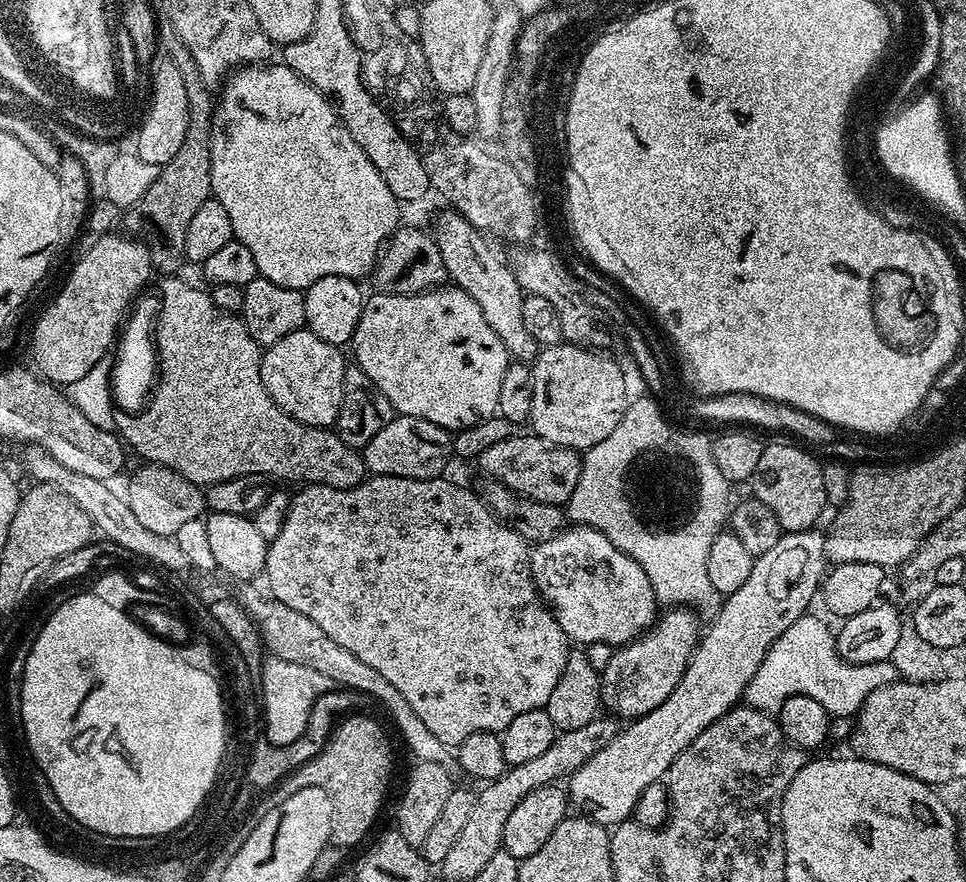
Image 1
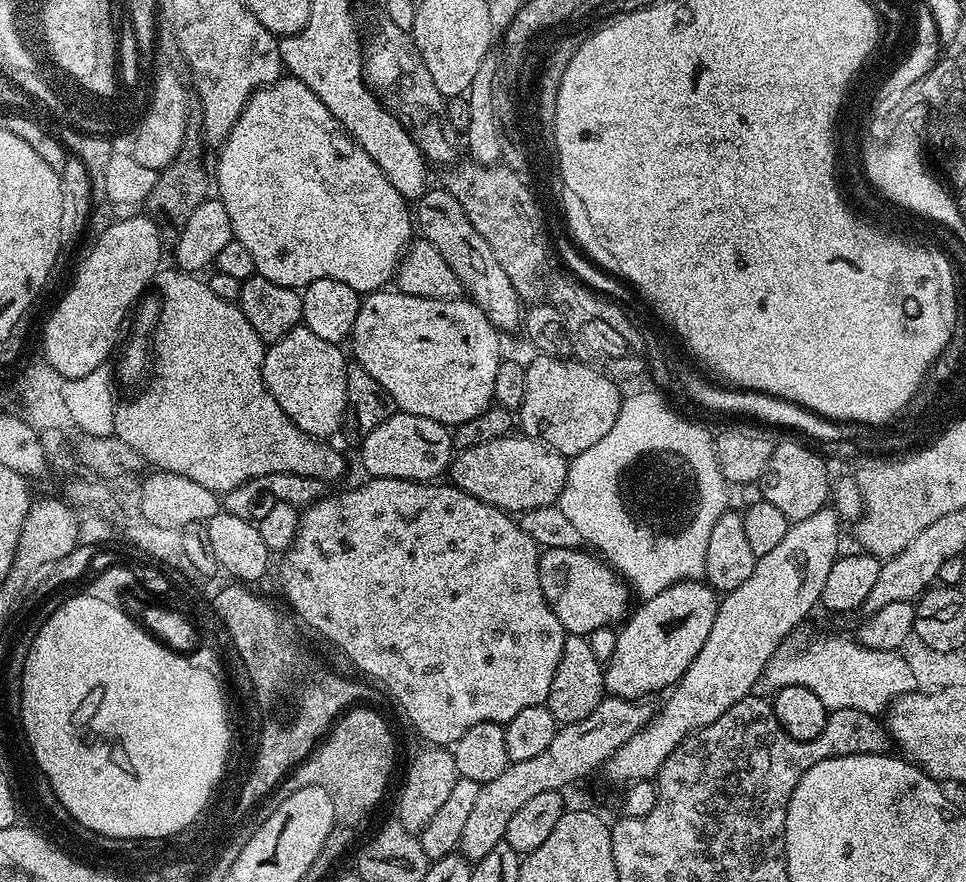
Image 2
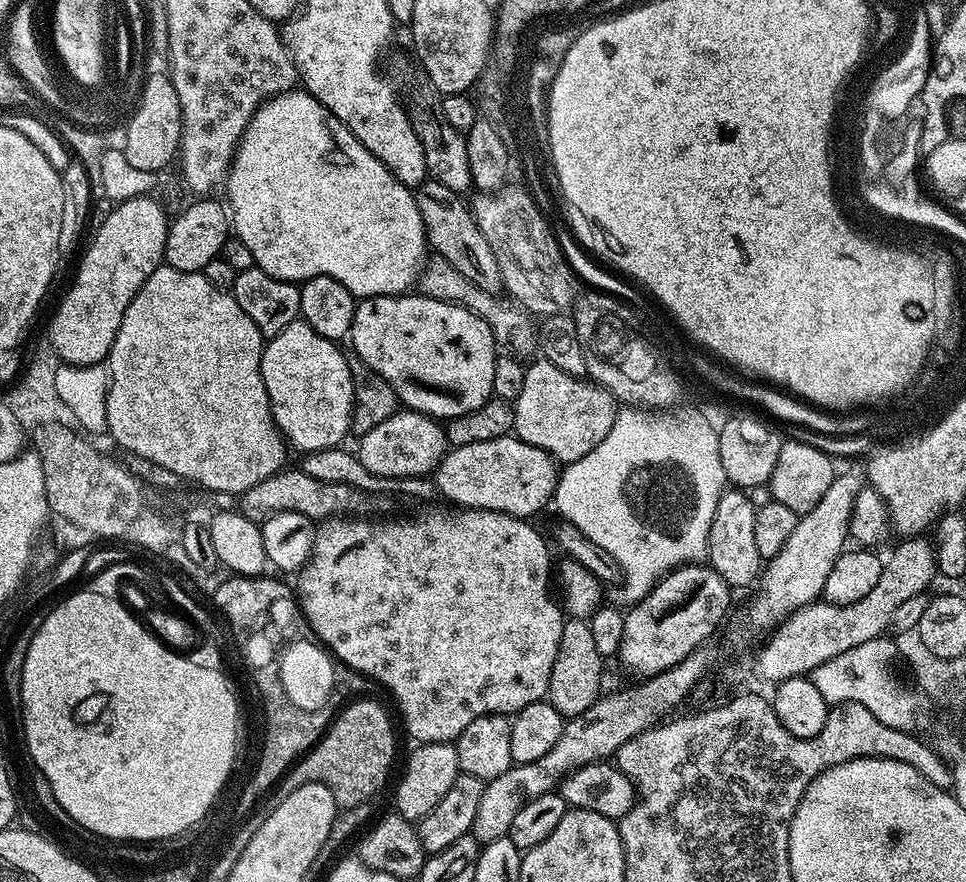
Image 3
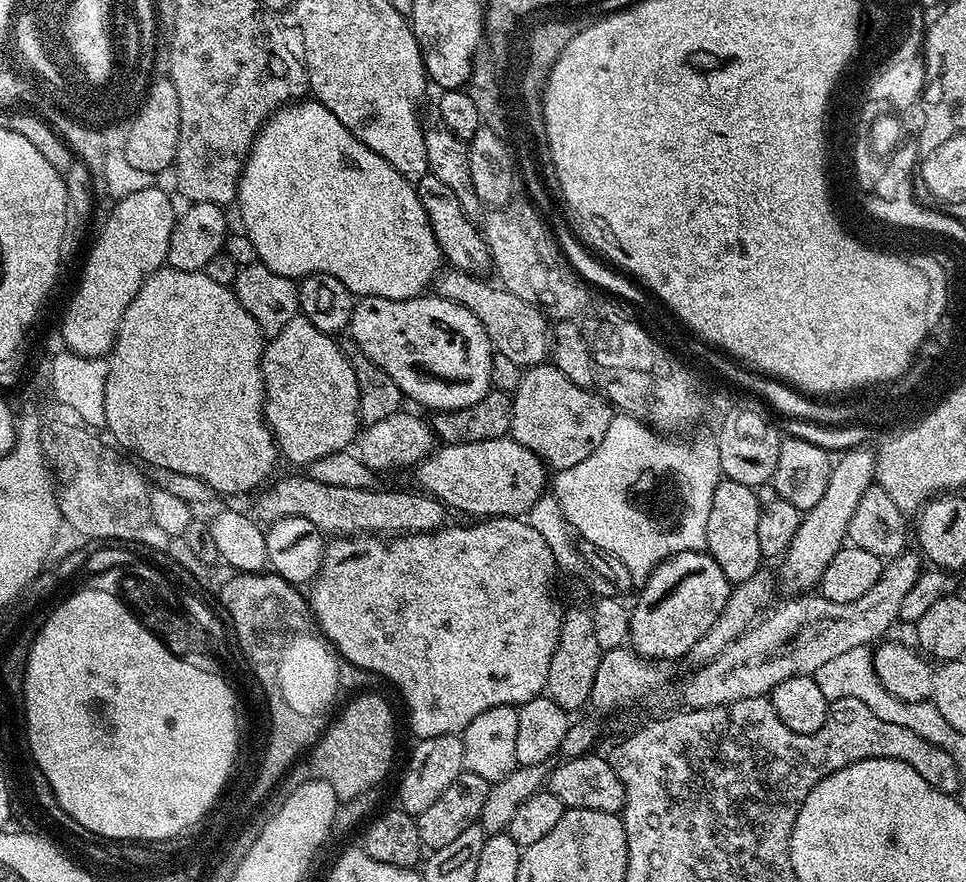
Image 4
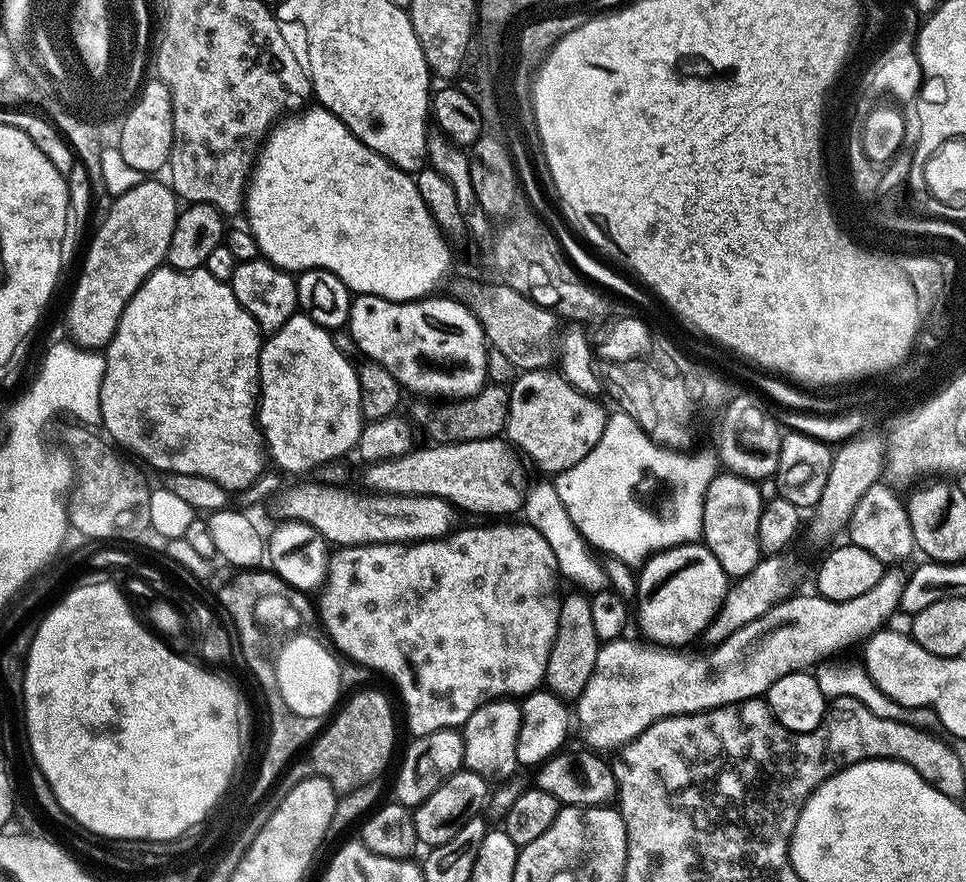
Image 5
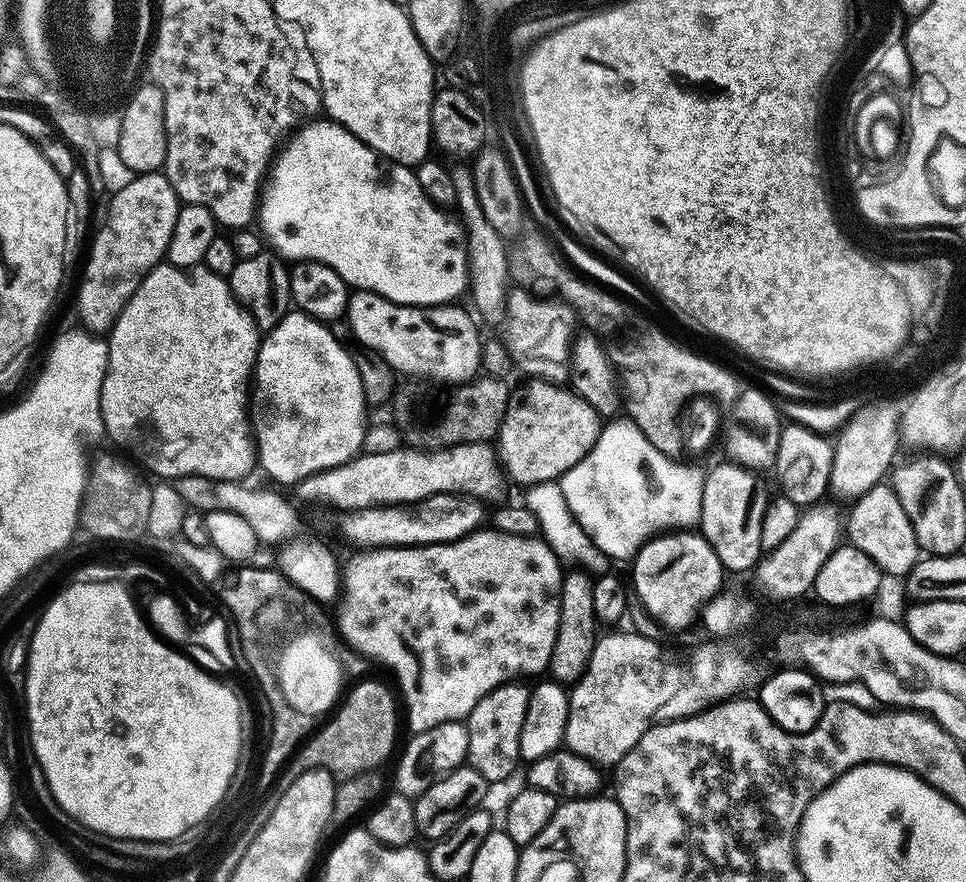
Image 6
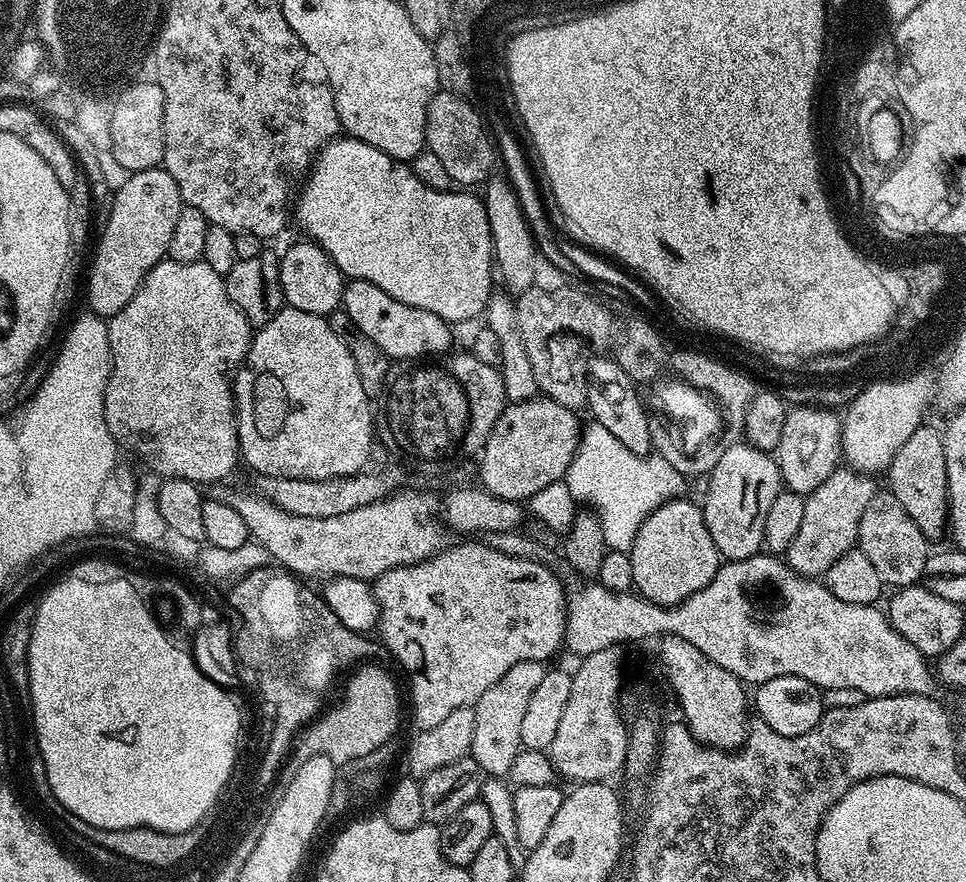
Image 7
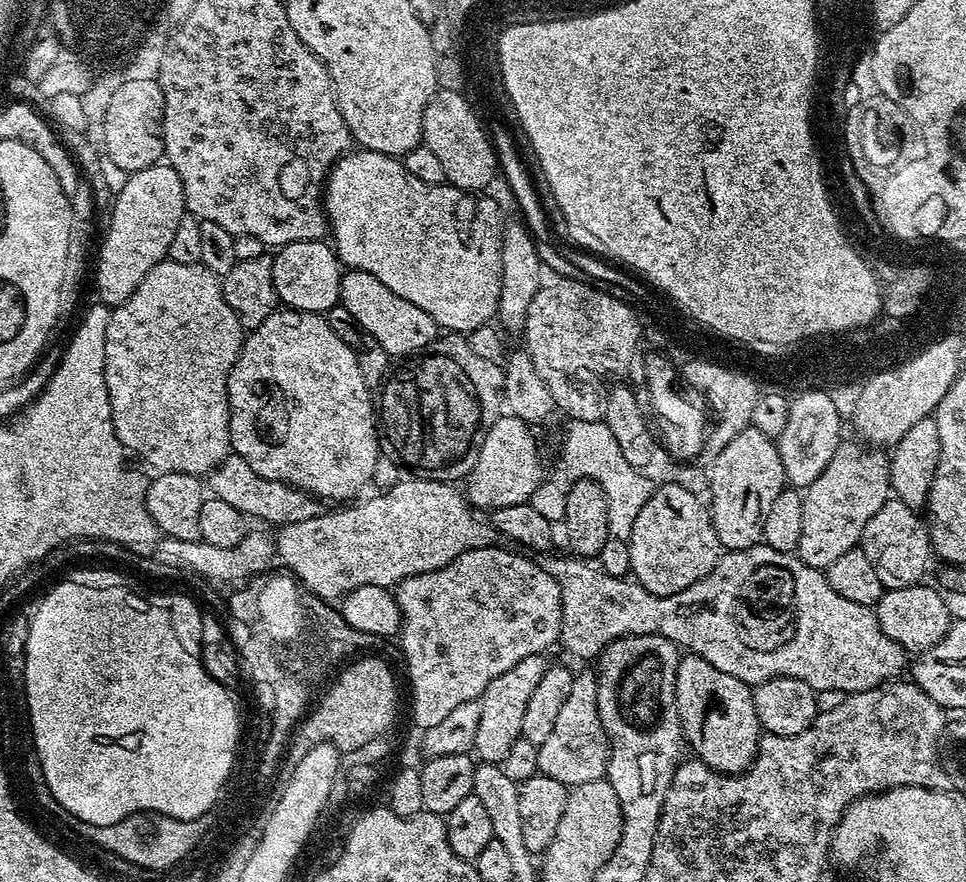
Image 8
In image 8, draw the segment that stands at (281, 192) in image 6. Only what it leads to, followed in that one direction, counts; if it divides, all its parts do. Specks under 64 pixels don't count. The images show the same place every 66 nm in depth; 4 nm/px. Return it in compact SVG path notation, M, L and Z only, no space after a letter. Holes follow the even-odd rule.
M352 150L341 156L336 161L336 165L332 167L332 171L328 173L322 203L324 211L328 213L331 239L334 241L341 265L345 269L357 268L366 274L374 274L374 278L378 278L378 282L383 282L389 290L394 290L398 298L406 298L406 302L414 302L418 310L426 310L426 314L430 314L430 318L434 318L434 322L441 329L452 334L467 334L473 332L478 326L489 323L495 317L498 298L502 290L502 240L506 218L500 213L498 201L476 199L480 198L471 192L454 188L447 182L443 184L418 182L418 178L414 178L414 174L407 172L397 157L383 156L367 150Z

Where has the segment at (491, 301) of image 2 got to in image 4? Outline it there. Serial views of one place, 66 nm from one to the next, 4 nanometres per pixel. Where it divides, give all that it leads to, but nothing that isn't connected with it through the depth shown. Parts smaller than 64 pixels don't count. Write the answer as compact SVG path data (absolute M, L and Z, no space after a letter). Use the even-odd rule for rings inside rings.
M431 174L415 181L414 187L422 202L422 210L426 210L426 218L440 247L441 257L451 267L462 270L466 274L487 277L489 275L487 272L493 271L492 255L484 240L483 231L462 210L462 202L458 202L458 194L454 194L454 190L446 186L446 182L434 178Z

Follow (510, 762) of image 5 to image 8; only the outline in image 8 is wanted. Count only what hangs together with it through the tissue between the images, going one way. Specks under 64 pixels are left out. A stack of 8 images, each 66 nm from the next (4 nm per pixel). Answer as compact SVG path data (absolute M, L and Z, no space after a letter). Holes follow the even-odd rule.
M544 654L522 658L522 662L510 666L510 670L498 674L498 678L488 683L479 699L482 715L478 721L478 738L474 738L474 756L477 761L503 765L506 754L510 754L510 746L521 739L522 717L526 705L530 703L534 686L538 686L542 674L546 674L550 666L548 658Z

